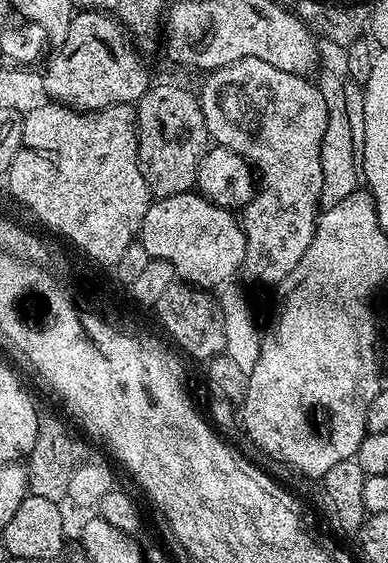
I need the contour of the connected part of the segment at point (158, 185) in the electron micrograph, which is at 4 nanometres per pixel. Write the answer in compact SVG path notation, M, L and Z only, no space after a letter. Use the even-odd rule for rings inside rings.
M153 83L144 91L144 96L135 105L136 109L136 141L140 155L140 169L148 183L153 197L173 196L193 191L196 182L196 171L200 159L210 147L210 137L206 118L200 109L200 101L195 91L187 92L180 84Z

